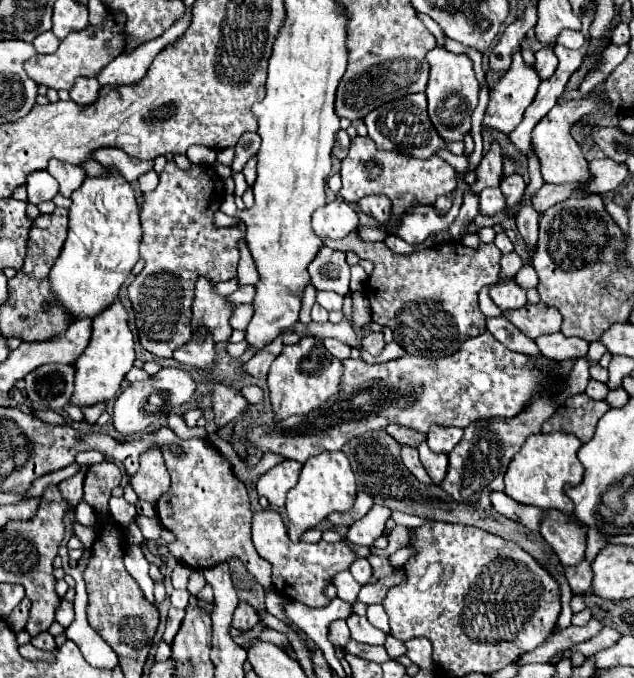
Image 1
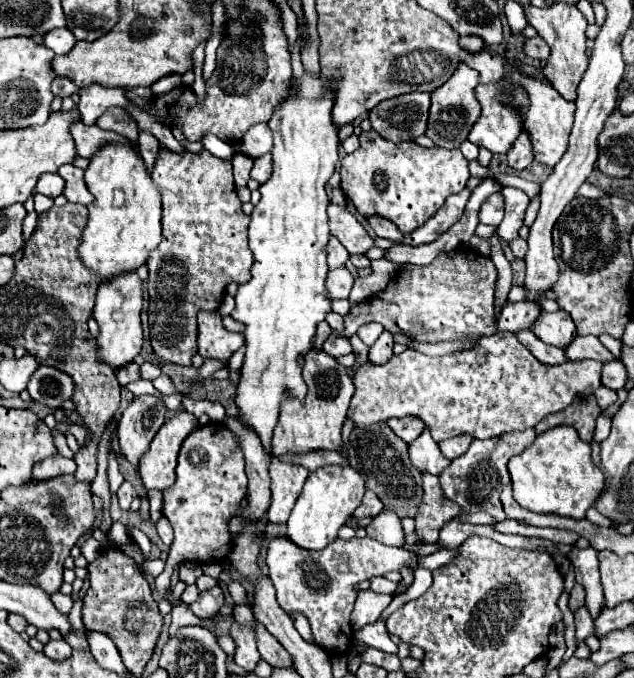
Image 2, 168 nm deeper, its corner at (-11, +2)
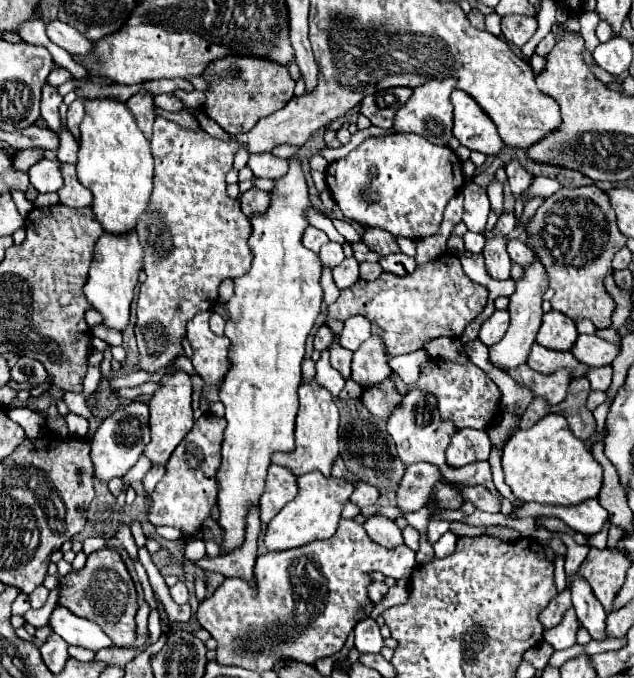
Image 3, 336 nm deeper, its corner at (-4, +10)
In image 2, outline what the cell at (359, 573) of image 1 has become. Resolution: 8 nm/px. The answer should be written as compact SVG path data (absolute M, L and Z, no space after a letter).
M371 577L371 589L375 591L375 593L393 593L395 589L397 589L397 585L395 583L391 583L391 581L387 581L385 577Z

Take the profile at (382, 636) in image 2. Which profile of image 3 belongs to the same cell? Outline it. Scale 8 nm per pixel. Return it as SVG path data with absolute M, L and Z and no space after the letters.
M372 617L360 621L354 627L354 647L360 653L380 653L380 649L384 647L384 639Z

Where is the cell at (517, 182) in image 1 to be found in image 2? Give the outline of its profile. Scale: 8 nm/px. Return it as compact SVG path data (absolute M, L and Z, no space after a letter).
M503 187L501 195L505 197L505 219L501 221L497 235L503 237L505 241L513 241L517 237L519 227L523 225L529 197L525 191L521 191L517 187Z

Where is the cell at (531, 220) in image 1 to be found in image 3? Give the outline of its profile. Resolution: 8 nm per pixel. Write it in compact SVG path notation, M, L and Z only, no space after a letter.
M504 213L504 215L500 215L500 219L498 219L498 223L496 223L496 233L498 235L508 235L512 229L514 229L514 213Z

